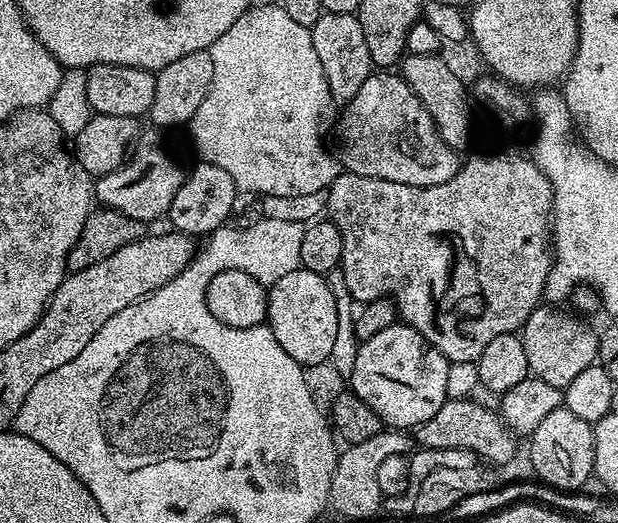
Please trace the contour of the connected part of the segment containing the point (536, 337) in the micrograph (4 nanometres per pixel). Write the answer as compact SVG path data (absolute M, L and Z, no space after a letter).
M540 305L523 325L520 338L528 356L530 375L565 389L579 373L584 373L584 369L595 366L600 335L585 323L585 318L562 310L566 309L558 305Z

